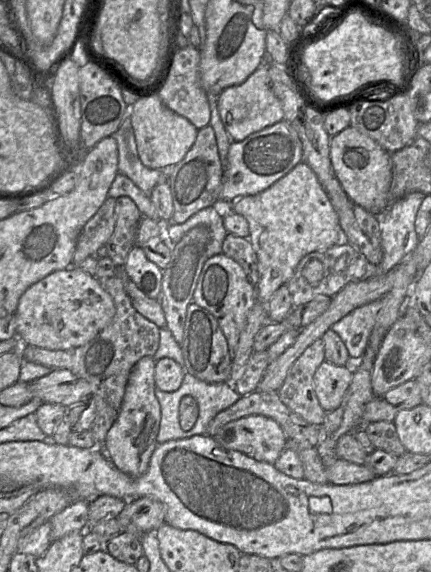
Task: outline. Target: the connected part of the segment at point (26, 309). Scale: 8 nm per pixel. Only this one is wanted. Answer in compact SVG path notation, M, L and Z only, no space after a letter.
M75 266L53 271L19 298L16 336L22 344L48 350L72 350L94 339L112 321L116 308L99 279Z

